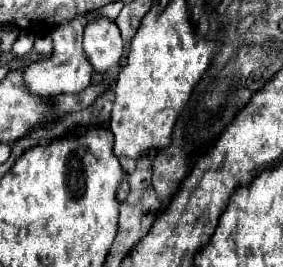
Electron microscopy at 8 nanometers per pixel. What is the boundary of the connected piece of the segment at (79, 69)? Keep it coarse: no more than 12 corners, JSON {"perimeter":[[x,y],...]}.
{"perimeter":[[86,17],[60,23],[54,55],[26,61],[32,95],[80,93],[90,85]]}

